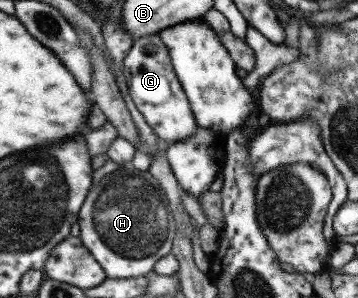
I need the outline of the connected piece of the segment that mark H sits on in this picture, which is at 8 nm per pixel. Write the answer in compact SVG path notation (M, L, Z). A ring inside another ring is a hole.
M121 167L108 172L89 187L77 214L79 237L82 246L94 257L106 278L132 278L152 271L154 263L170 253L175 225L167 198L159 184L148 172L138 172L134 168Z

